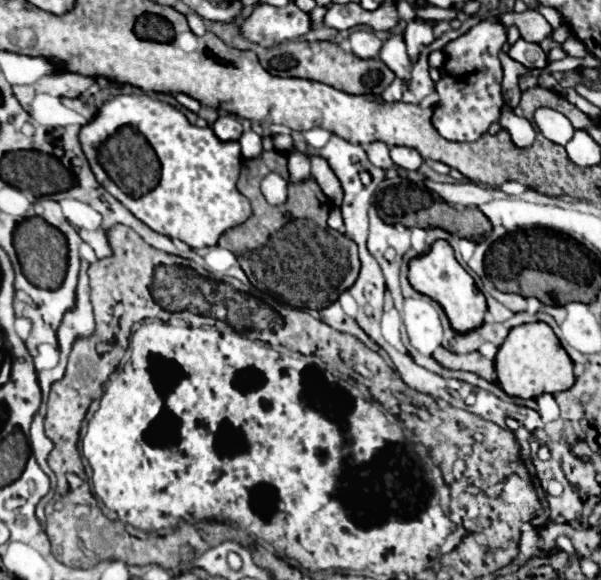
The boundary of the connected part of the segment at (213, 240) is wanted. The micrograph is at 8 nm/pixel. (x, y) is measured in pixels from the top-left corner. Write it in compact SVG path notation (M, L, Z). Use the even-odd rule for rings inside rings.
M147 94L117 96L105 102L99 108L95 120L81 128L79 140L93 174L97 180L101 180L99 184L159 234L183 240L191 248L205 248L215 246L223 232L243 224L251 216L249 200L235 188L241 168L239 142L221 142L213 130L191 126L177 108L153 100ZM121 126L135 127L151 144L161 162L159 184L140 198L131 198L121 188L113 186L97 162L97 146L101 146L101 142L105 142Z

